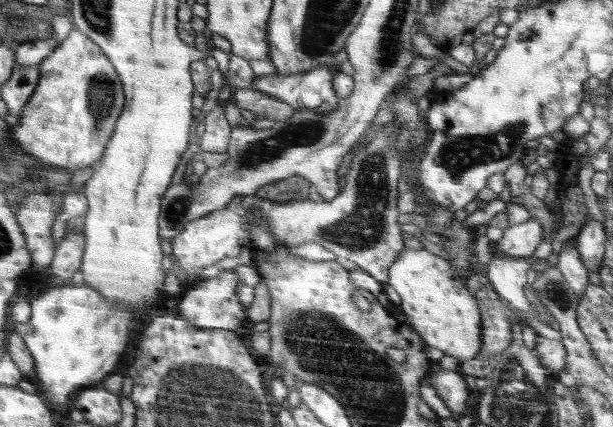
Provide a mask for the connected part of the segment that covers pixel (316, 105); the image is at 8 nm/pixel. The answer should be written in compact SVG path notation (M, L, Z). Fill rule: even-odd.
M324 65L299 74L255 75L251 88L269 93L296 110L309 108L325 113L337 110L338 95L333 90L335 74L330 65Z

